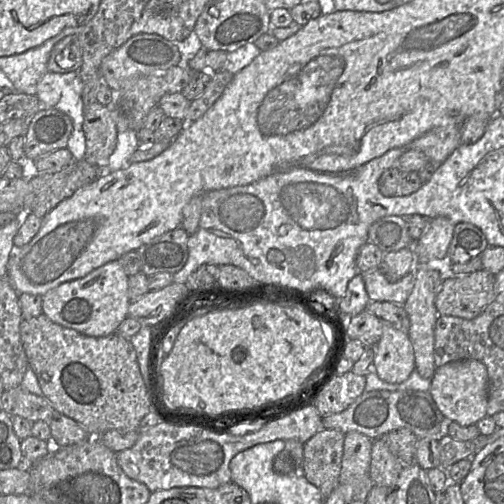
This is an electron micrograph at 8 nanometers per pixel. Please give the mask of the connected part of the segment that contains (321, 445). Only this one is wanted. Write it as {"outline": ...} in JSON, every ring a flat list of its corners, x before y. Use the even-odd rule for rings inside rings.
{"outline":[[321,428,303,444,302,474,322,493,324,500,339,484,345,434]]}

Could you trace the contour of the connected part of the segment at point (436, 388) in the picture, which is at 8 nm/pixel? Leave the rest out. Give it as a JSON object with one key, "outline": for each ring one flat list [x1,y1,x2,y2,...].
{"outline":[[478,360,453,361,437,367,429,392,444,417,461,426,477,424,487,416,488,373,486,366]]}

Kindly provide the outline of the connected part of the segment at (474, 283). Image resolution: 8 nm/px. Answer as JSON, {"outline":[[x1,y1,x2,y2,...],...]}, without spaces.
{"outline":[[485,270,444,279,435,298,439,316,473,319,496,300,495,276]]}

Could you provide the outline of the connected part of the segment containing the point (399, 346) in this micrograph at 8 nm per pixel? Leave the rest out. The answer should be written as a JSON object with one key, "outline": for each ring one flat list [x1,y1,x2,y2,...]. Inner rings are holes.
{"outline":[[385,323,382,336,372,349,376,373,385,382,400,384,416,369,413,347,405,329]]}

